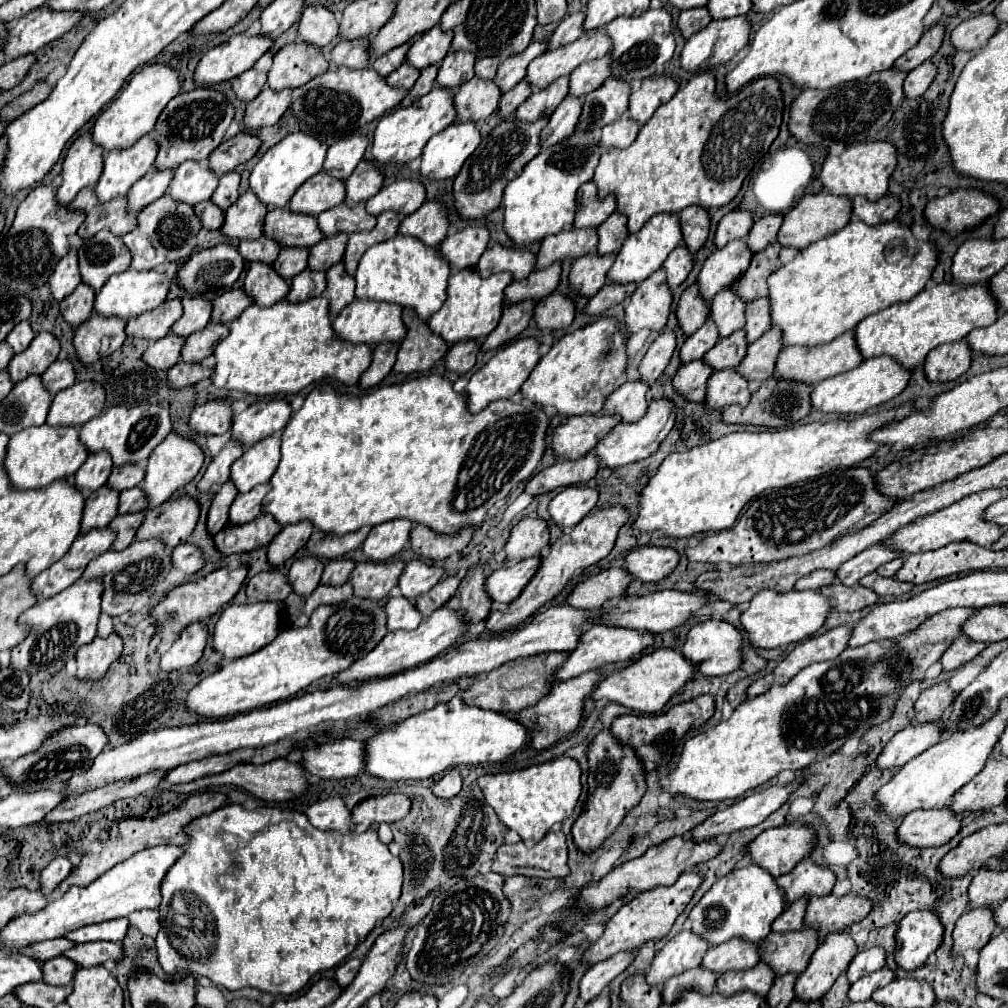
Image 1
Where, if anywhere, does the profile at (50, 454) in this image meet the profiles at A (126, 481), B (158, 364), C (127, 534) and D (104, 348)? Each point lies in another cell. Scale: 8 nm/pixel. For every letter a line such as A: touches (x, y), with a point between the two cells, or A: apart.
A: apart
B: apart
C: apart
D: apart

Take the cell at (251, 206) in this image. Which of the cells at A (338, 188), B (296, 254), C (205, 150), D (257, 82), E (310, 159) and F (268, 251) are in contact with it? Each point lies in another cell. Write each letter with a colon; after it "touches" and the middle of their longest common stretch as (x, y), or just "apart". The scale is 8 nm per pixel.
A: apart
B: apart
C: apart
D: apart
E: touches (258, 199)
F: touches (252, 239)

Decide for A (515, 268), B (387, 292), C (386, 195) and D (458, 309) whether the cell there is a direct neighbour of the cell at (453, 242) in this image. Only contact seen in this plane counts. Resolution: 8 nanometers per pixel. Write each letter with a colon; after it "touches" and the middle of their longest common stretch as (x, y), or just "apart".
A: touches (481, 254)
B: touches (444, 259)
C: apart
D: touches (463, 268)

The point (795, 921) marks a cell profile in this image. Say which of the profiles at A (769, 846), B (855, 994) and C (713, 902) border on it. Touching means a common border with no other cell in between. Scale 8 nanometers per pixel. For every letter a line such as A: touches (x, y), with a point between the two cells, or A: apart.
A: apart
B: apart
C: touches (776, 918)

